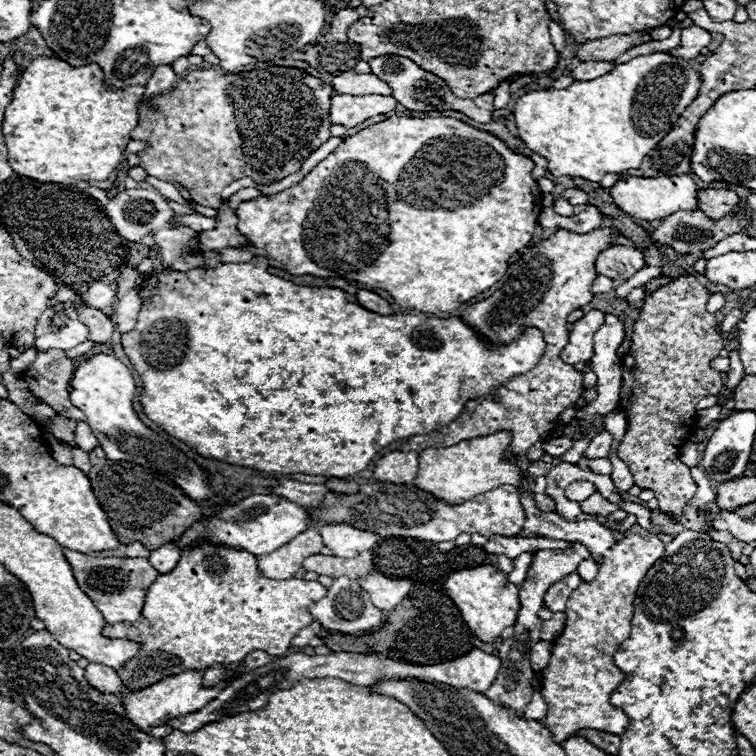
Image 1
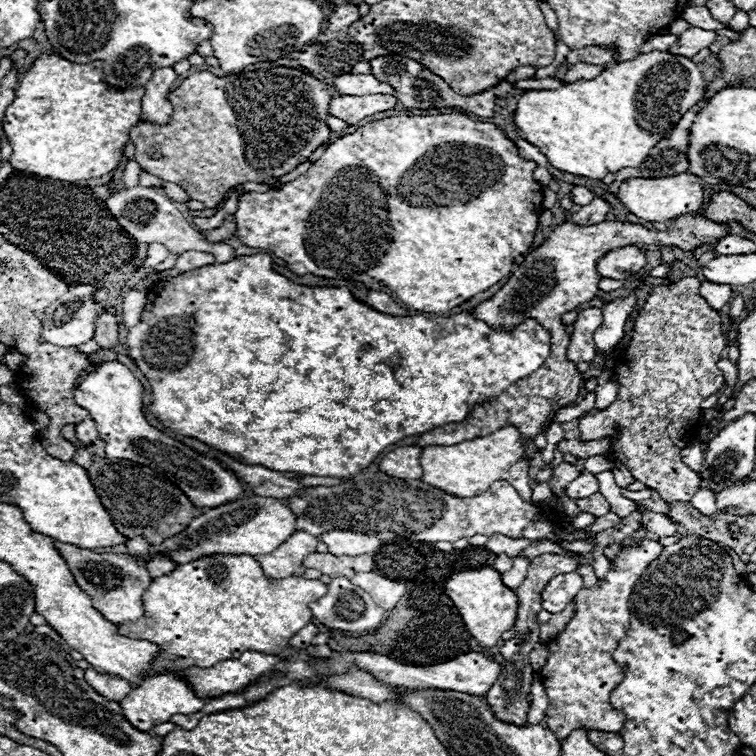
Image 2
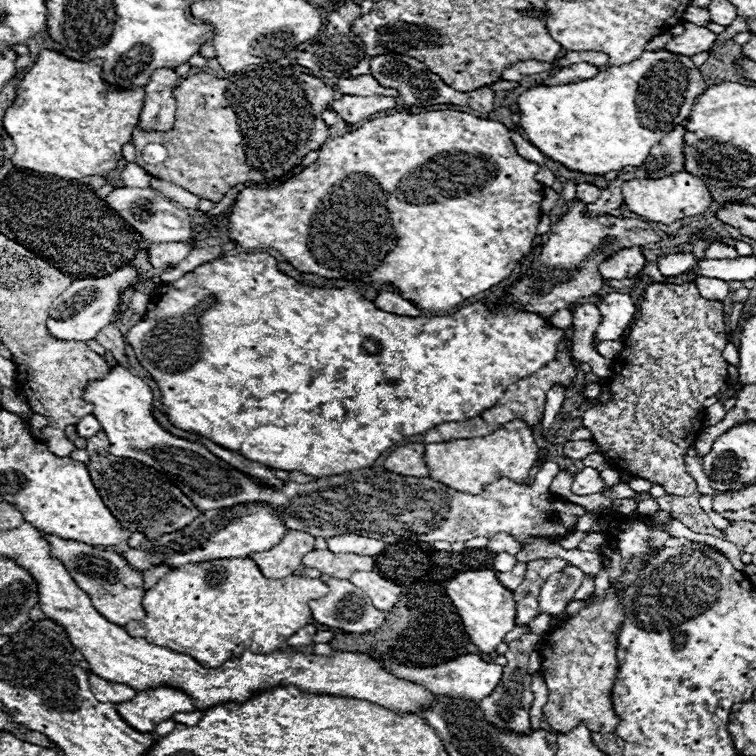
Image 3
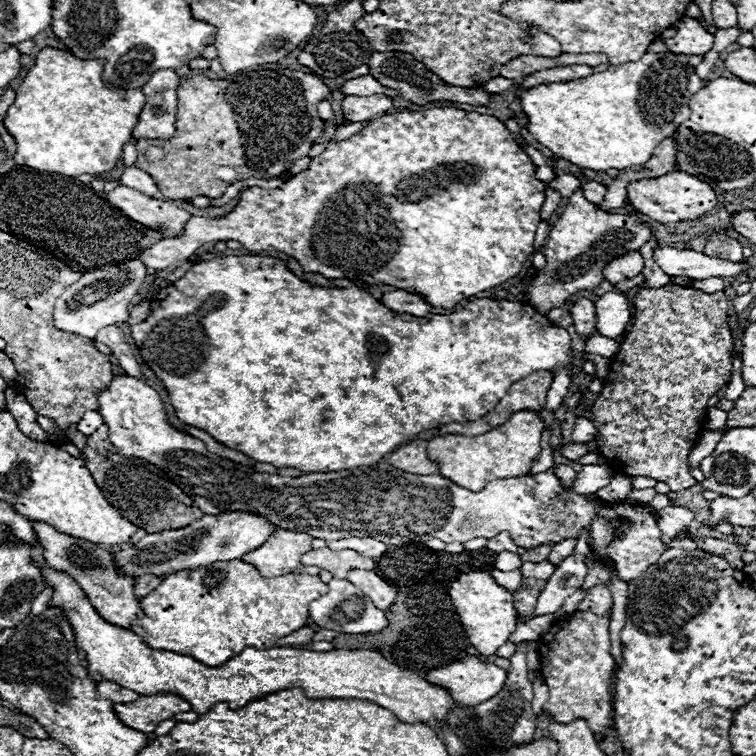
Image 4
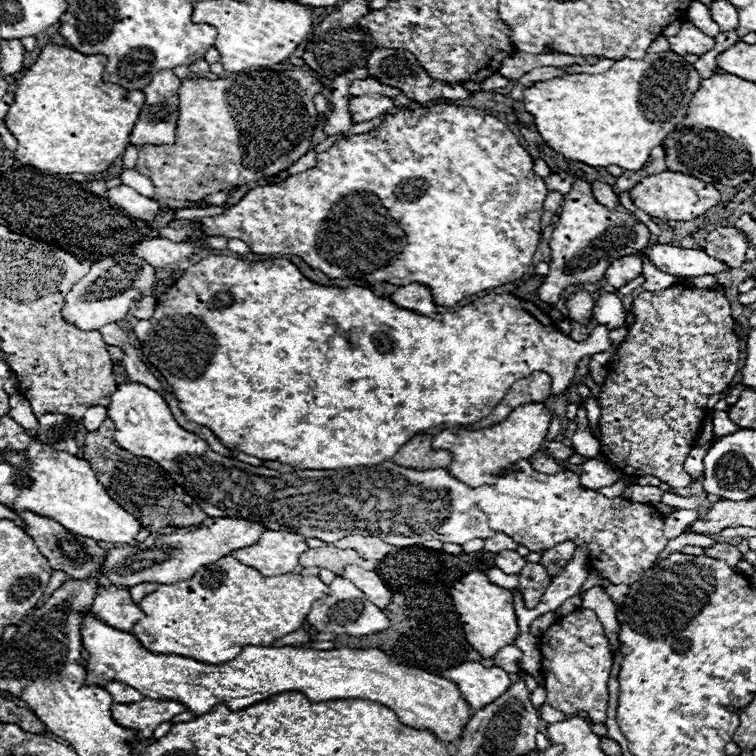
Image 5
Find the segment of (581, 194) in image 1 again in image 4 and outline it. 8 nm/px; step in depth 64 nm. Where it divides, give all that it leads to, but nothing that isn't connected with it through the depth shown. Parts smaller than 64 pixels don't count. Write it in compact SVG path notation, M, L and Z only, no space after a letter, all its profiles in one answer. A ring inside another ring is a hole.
M586 182L586 184L582 184L582 188L584 188L584 196L590 200L590 202L596 202L596 204L600 204L602 200L604 200L604 194L606 194L606 186L602 186L602 184L598 184L598 182Z

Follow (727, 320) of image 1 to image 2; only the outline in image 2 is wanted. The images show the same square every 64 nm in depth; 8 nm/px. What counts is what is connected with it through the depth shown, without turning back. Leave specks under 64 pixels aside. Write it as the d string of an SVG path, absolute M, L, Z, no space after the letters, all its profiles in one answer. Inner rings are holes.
M738 294L730 304L730 312L728 314L730 321L736 321L736 319L742 314L744 308L744 298L741 294Z

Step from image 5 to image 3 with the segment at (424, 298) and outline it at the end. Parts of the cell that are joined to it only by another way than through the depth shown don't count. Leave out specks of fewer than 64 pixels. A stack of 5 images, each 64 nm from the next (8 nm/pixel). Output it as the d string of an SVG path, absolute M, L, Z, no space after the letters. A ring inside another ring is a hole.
M380 292L378 298L374 300L374 304L380 310L392 312L392 314L400 314L400 316L420 316L422 314L422 310L416 304L408 302L398 292Z

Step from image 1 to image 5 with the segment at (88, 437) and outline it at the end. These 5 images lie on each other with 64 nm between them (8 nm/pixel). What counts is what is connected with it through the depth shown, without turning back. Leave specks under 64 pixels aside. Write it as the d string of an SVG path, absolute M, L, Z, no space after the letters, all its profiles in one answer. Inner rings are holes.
M92 406L92 408L88 408L88 410L84 412L82 424L86 426L88 432L92 432L92 430L100 428L100 424L104 422L104 418L106 418L106 408L104 408L104 406Z

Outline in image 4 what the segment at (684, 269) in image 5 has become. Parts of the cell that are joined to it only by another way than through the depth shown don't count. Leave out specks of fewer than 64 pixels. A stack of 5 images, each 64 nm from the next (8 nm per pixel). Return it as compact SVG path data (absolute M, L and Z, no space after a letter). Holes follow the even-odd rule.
M656 248L654 262L668 274L668 276L686 276L694 280L704 278L724 278L736 276L746 270L746 262L728 262L720 258L710 258L704 252L696 250L676 250L676 248Z

